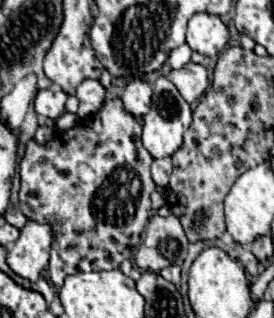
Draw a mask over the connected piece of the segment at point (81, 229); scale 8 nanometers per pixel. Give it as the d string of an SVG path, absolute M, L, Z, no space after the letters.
M120 98L106 100L100 112L82 120L68 132L58 132L52 140L38 144L36 140L26 142L26 152L20 162L20 212L38 224L50 224L54 236L54 248L58 250L60 262L50 262L50 280L56 288L62 286L66 274L90 272L90 270L114 270L128 260L140 242L140 234L146 228L152 208L150 194L156 188L150 166L152 156L140 142L142 124L130 112L126 112Z

